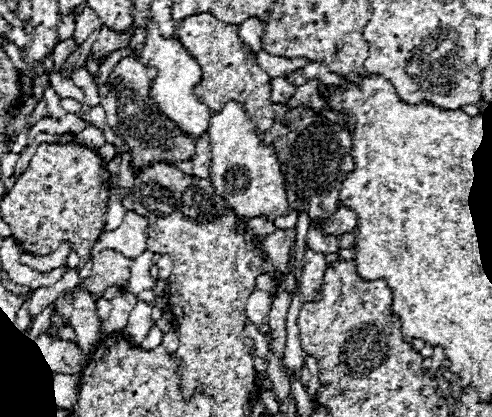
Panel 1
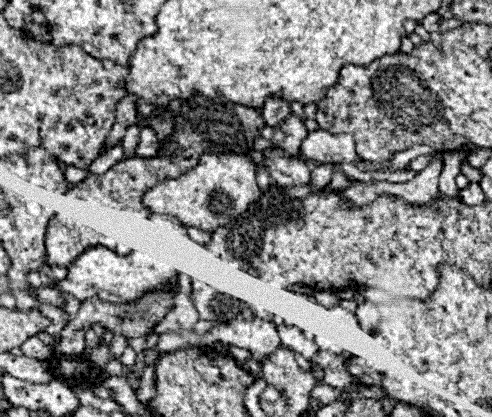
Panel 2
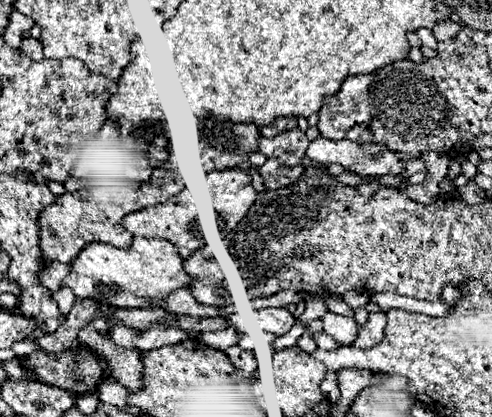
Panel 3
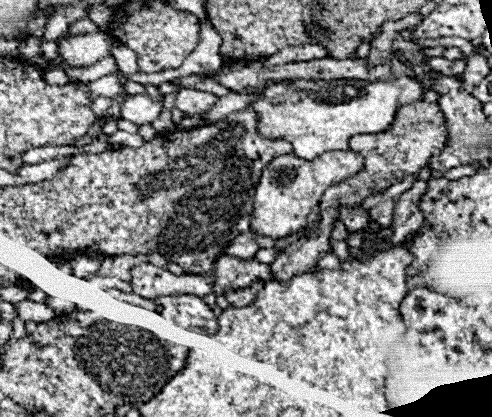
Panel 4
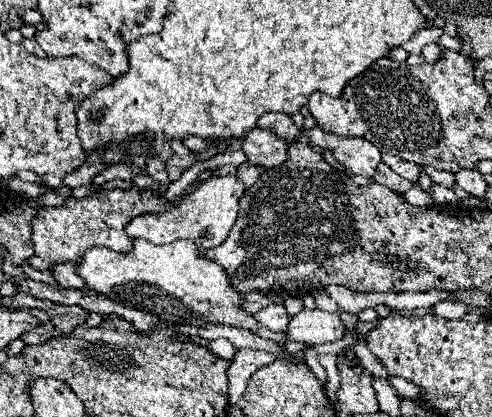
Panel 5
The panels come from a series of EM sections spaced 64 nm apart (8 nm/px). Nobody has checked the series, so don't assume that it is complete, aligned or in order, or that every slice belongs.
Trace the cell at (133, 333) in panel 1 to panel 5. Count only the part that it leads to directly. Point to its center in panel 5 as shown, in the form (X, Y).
(308, 327)

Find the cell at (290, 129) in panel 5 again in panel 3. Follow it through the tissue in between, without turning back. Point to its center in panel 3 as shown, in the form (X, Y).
(282, 124)

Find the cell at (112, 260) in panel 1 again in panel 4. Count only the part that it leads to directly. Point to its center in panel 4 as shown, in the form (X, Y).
(162, 36)

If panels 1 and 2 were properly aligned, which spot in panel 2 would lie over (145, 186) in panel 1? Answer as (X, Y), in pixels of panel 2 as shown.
(207, 314)

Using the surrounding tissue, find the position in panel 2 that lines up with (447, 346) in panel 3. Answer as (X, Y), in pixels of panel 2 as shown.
(437, 344)

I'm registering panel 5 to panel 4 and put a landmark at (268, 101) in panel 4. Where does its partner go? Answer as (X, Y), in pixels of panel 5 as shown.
(200, 303)

